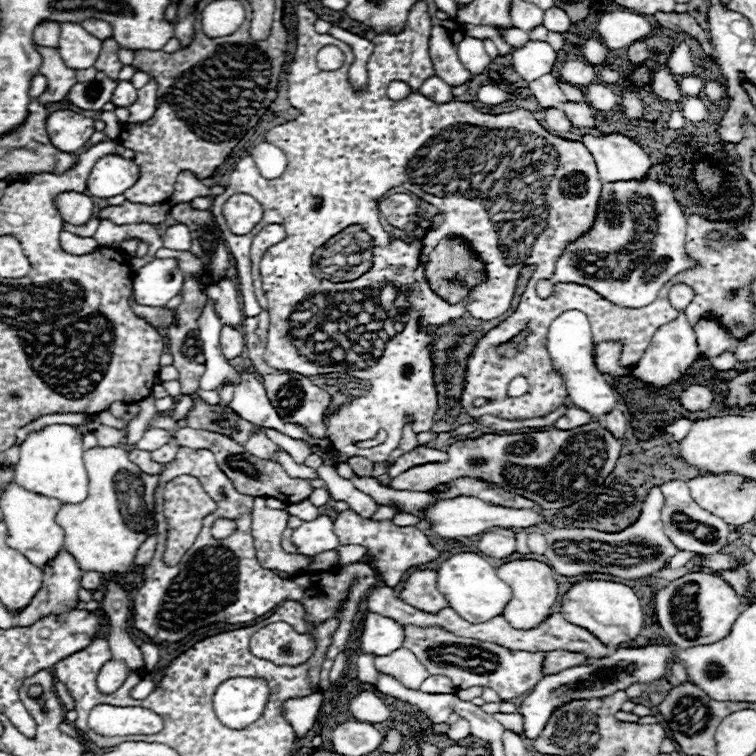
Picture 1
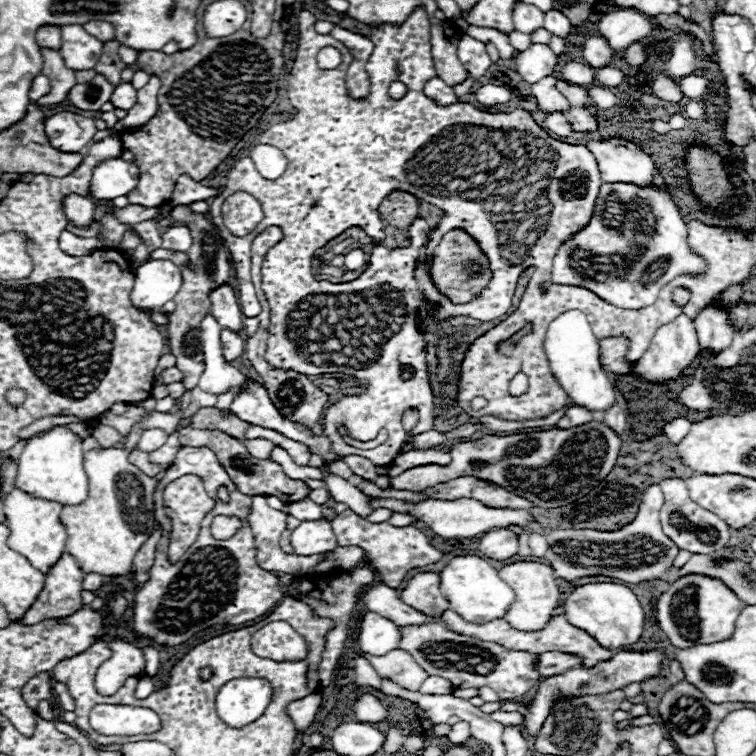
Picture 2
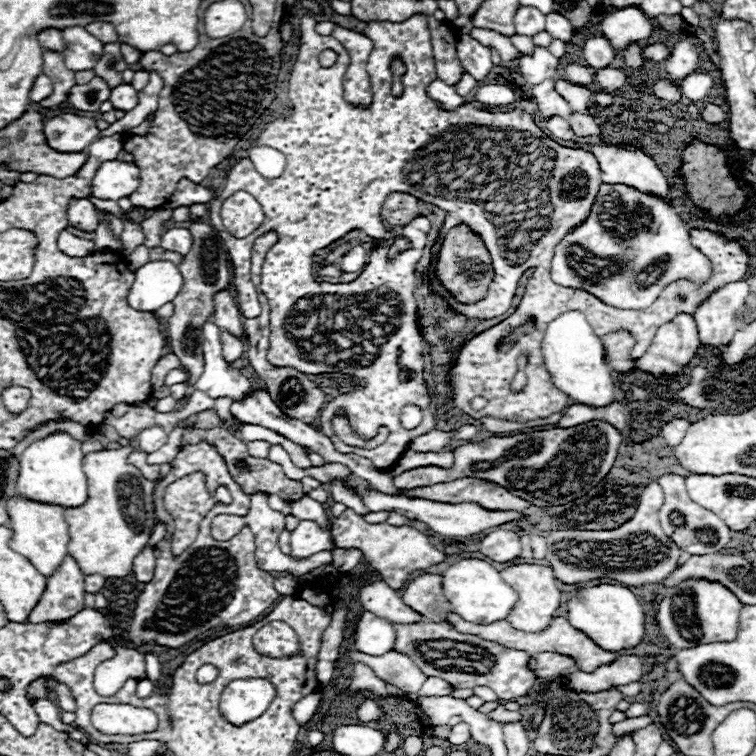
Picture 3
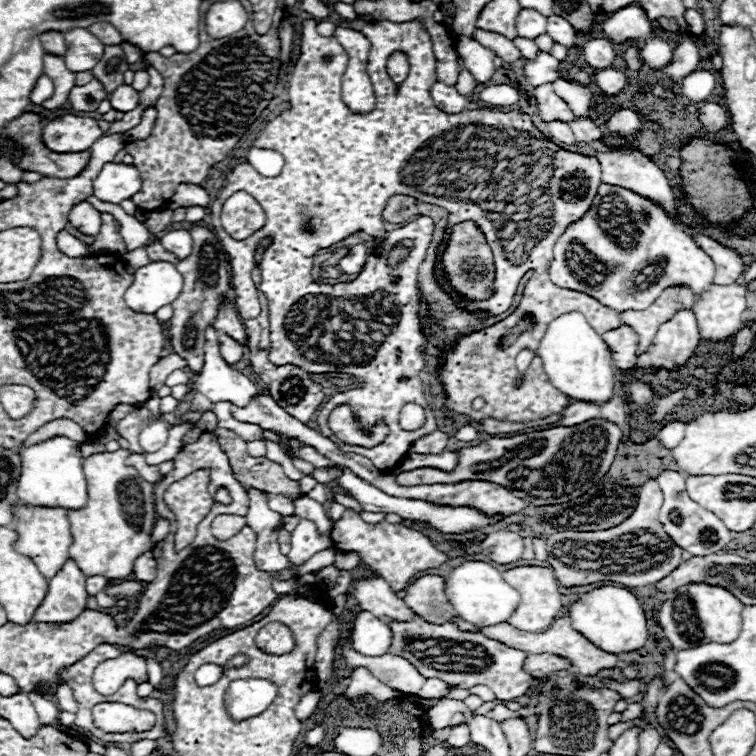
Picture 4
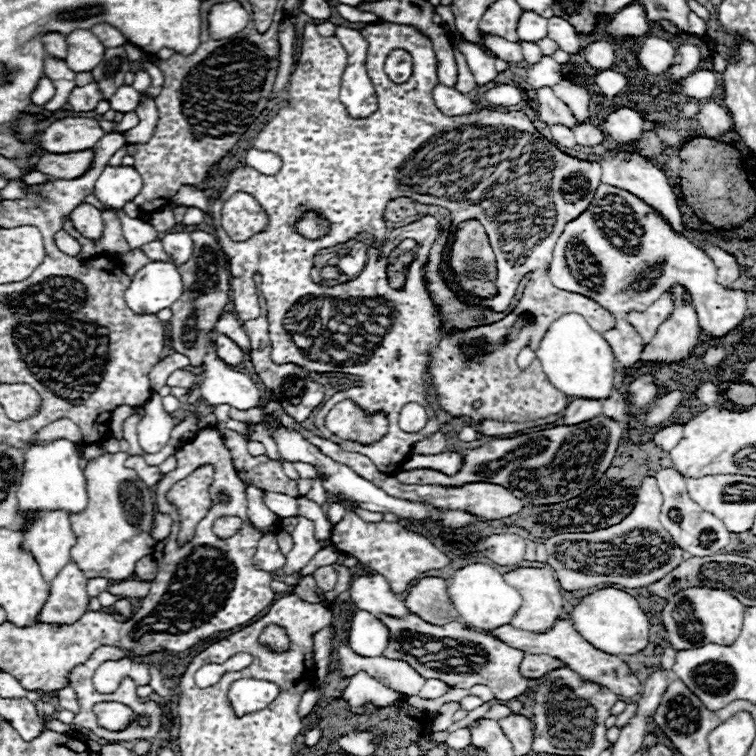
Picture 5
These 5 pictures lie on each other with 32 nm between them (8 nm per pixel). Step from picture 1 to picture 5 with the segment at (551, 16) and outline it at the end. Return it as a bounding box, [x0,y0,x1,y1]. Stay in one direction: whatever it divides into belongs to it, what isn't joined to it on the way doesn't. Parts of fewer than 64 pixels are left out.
[548,16,582,54]

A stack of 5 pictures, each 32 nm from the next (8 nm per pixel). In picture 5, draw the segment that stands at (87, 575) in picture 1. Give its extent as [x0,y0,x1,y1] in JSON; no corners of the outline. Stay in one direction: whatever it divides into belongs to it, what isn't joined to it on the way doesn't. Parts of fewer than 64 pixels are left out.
[88,578,110,598]

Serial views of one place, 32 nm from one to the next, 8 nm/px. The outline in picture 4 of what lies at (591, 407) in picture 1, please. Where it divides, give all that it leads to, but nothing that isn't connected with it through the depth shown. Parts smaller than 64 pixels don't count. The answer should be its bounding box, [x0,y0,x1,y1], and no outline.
[538,312,614,402]

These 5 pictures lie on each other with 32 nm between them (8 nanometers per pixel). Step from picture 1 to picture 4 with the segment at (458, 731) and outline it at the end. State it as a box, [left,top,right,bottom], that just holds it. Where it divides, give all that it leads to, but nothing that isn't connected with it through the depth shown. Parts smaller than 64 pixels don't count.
[446,724,470,748]

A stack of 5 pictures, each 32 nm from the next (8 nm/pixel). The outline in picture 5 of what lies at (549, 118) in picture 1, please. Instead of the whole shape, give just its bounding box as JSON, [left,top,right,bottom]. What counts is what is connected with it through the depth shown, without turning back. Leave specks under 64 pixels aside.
[552,126,576,148]

